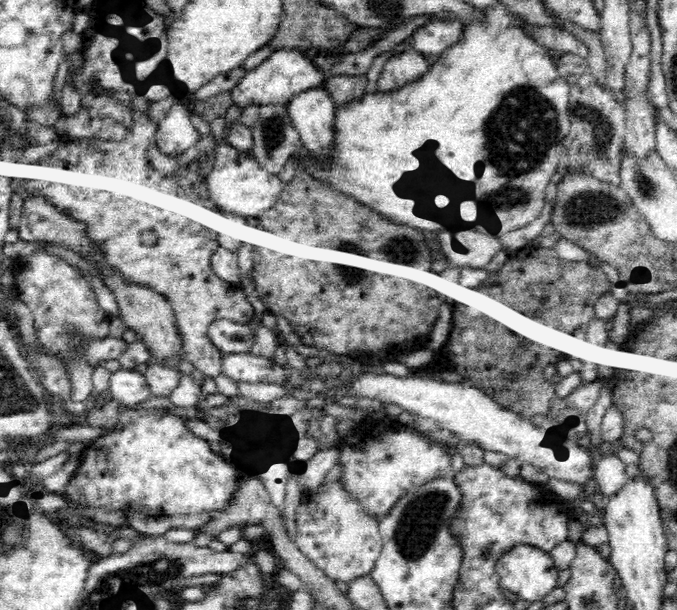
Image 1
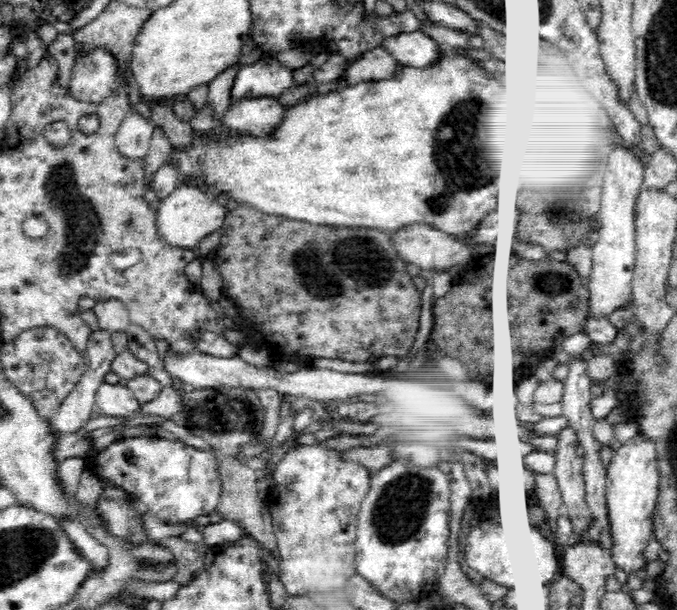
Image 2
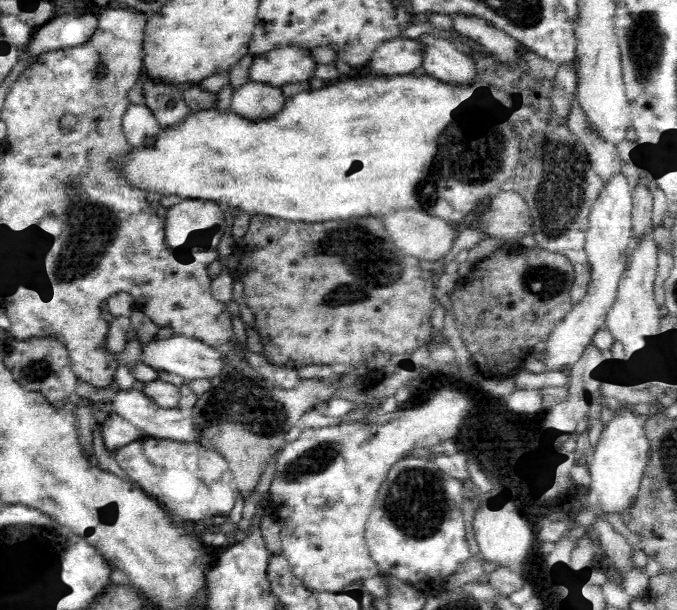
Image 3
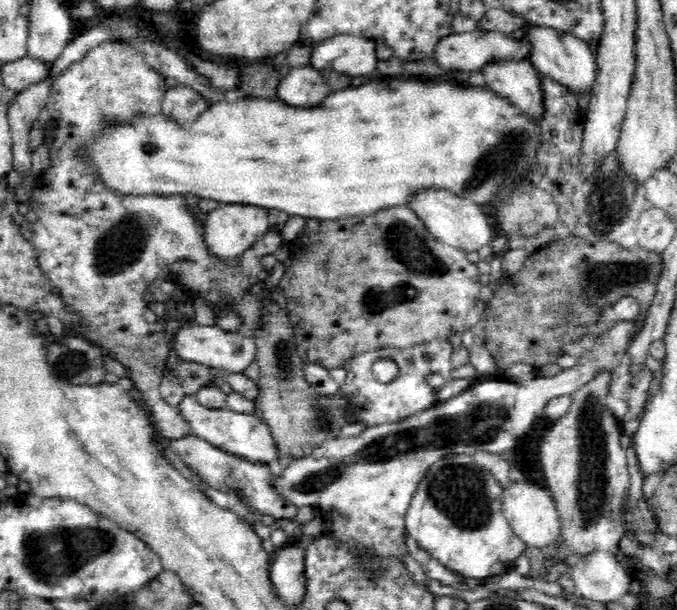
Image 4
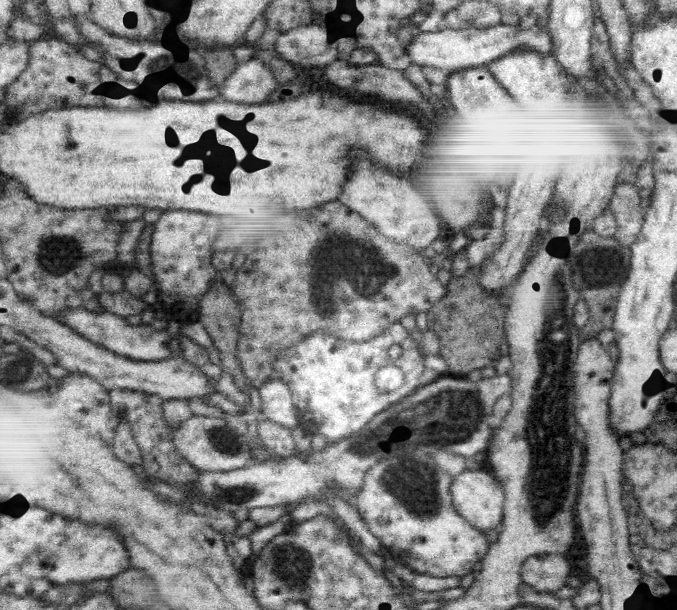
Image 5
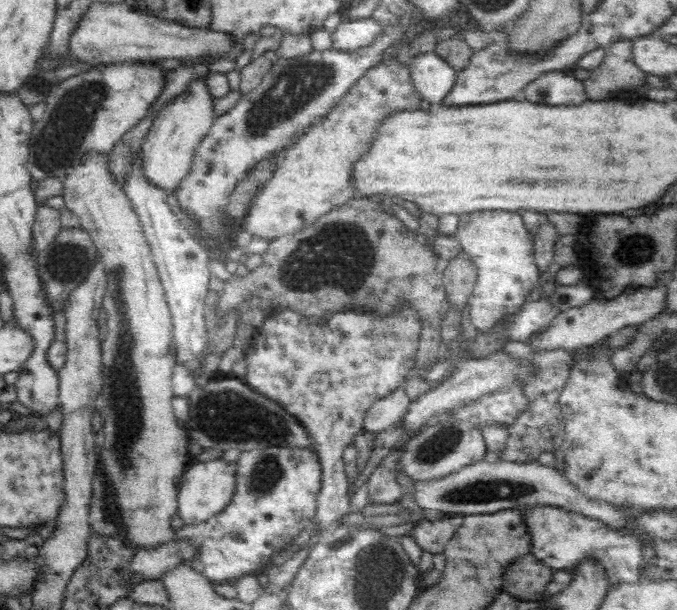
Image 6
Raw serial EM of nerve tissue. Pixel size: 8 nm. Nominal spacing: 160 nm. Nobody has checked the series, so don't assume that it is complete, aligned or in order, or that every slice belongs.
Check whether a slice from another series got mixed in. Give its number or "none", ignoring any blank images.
none

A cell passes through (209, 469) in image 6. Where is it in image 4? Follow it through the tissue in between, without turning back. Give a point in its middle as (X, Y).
(530, 508)

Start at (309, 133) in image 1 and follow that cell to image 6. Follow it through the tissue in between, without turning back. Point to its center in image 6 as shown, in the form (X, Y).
(430, 75)

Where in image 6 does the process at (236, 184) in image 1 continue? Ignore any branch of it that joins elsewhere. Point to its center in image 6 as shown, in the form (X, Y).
(502, 250)

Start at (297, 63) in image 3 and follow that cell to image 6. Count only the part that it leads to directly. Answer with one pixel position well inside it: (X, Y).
(350, 35)

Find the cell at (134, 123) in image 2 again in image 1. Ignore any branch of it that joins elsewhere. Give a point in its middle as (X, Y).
(175, 134)

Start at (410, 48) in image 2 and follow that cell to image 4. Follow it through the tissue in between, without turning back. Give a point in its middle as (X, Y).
(517, 81)

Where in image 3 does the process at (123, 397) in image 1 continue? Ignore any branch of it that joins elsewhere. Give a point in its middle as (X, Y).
(170, 425)

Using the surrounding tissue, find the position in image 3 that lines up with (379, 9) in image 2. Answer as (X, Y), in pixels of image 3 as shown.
(386, 9)

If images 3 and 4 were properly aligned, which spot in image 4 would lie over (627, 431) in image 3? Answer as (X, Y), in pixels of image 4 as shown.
(671, 433)

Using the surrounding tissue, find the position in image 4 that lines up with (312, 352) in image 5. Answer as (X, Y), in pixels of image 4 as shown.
(357, 350)

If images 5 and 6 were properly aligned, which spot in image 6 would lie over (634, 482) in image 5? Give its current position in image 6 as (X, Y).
(42, 482)

